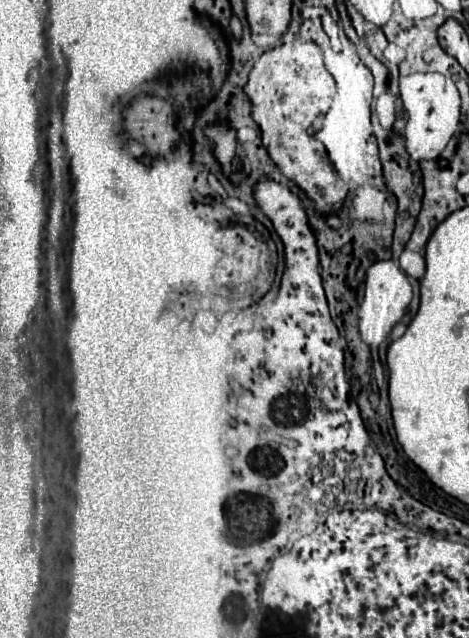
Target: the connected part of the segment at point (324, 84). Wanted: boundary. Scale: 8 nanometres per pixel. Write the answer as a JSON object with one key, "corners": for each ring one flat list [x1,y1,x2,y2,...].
{"corners":[[295,40,269,50,255,62,245,92,253,104,253,118,261,128,263,144,281,174,303,188,319,212,329,214,339,210,347,196,347,186,329,162,325,146,315,138,315,132,321,130,323,116,337,94,337,84,325,68,321,48,311,40]]}

